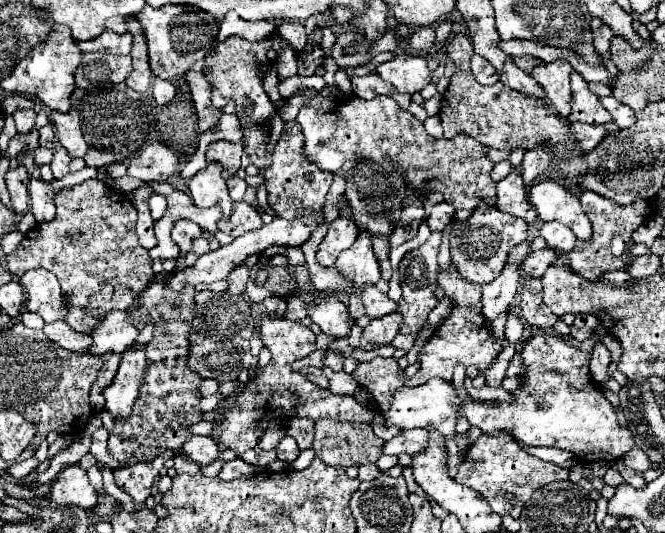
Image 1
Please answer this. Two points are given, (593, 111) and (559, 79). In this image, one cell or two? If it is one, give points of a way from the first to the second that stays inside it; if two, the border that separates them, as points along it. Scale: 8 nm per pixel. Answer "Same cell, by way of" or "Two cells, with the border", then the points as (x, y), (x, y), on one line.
Two cells, with the border (567, 120), (572, 110), (570, 105), (570, 75), (571, 72), (574, 71)

